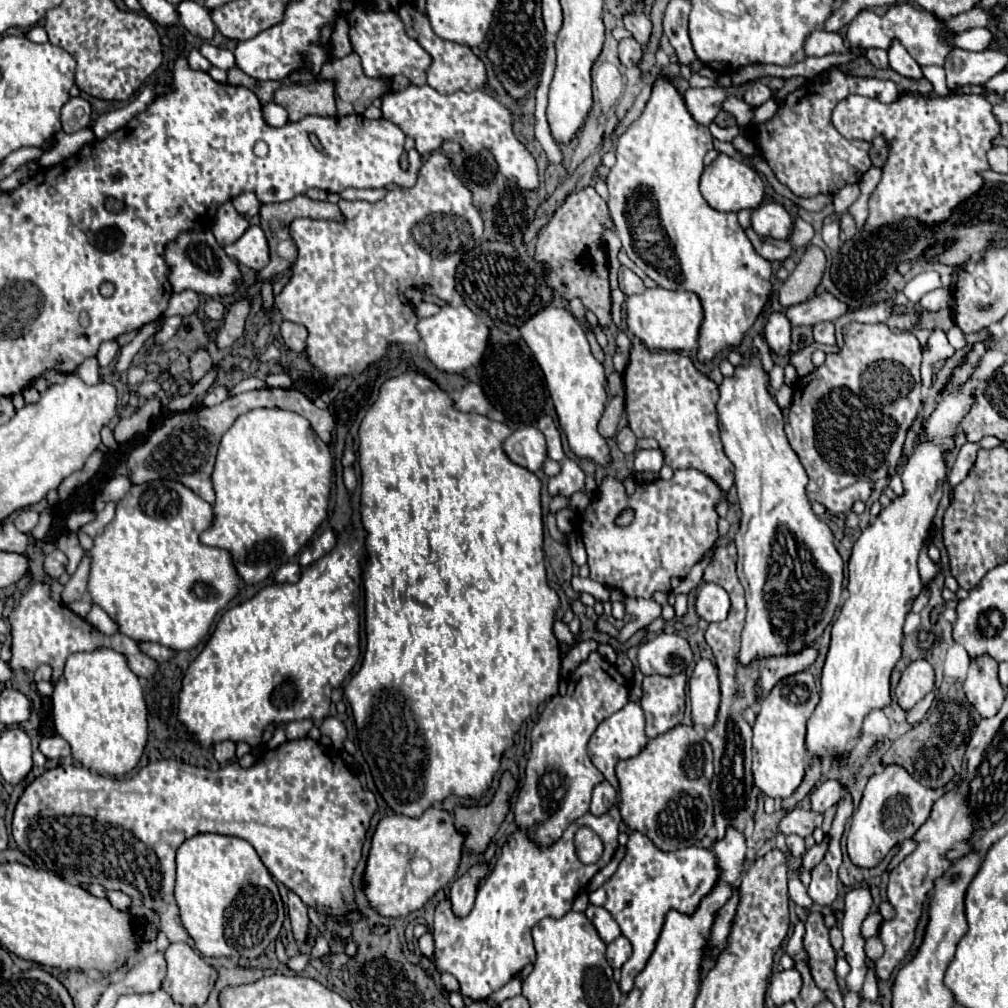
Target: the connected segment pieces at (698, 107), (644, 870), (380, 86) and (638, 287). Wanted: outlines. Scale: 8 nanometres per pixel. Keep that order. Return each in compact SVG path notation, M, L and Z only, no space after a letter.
M718 77L720 87L712 89L686 89L682 93L686 101L686 109L690 109L690 115L700 123L700 125L710 125L714 117L718 115L722 101L726 95L736 95L742 97L744 85L742 87L732 87L730 77Z
M630 833L616 873L600 889L590 893L590 903L608 909L620 925L622 935L628 937L634 947L632 957L622 965L622 977L618 983L624 995L632 991L636 975L650 959L668 911L674 909L684 915L694 913L700 901L714 889L718 877L720 867L712 851L702 847L688 847L674 853L664 853L646 835Z
M350 53L344 59L332 59L322 67L322 79L340 79L340 95L336 91L338 115L362 115L374 99L390 91L388 79L366 77L360 65L360 57Z
M622 267L622 291L624 291L624 295L628 297L628 295L634 295L634 293L642 293L644 289L646 287L644 287L642 279L634 271Z

